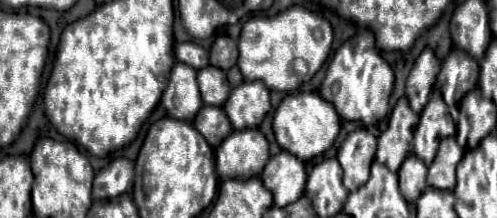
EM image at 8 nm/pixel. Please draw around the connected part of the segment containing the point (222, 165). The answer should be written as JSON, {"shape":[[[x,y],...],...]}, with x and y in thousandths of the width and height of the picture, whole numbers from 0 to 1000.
{"shape":[[[521,592],[469,601],[437,683],[437,794],[441,821],[481,812],[501,821],[525,803],[541,729],[541,656]]]}

